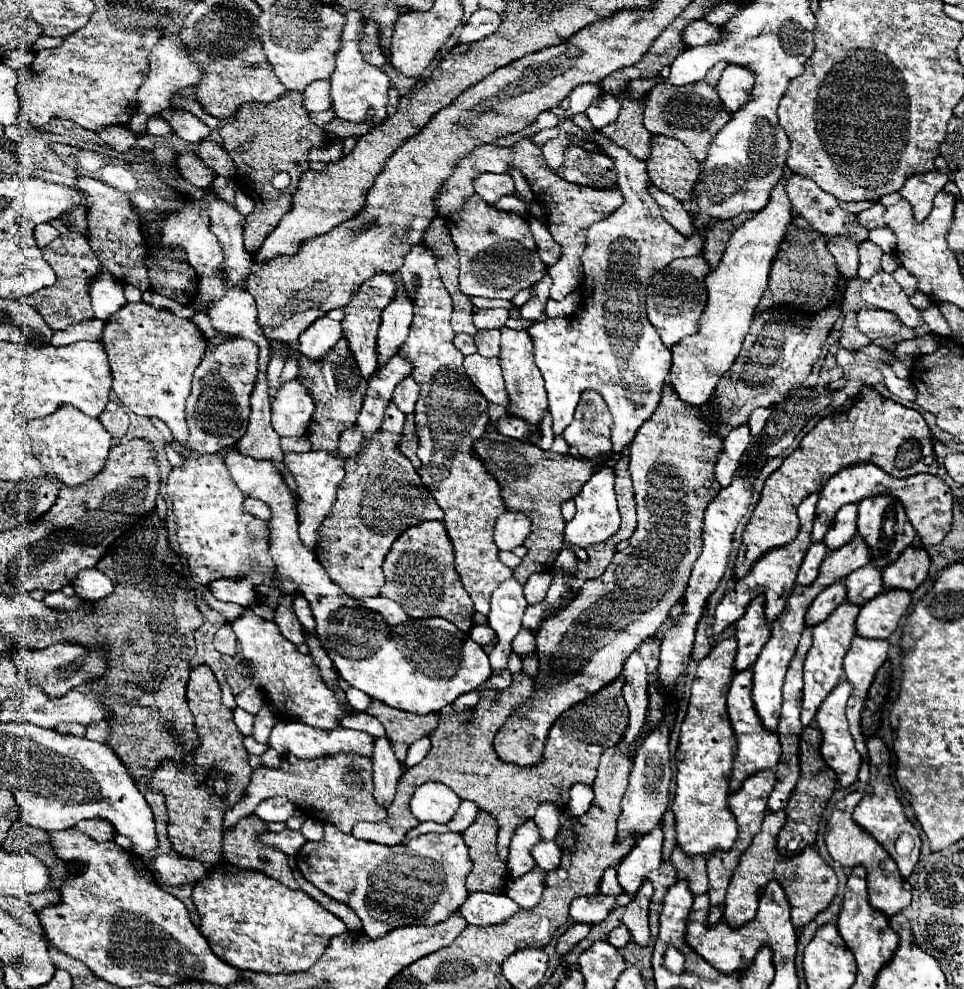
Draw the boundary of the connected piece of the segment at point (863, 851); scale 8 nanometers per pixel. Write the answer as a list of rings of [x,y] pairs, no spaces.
[[[851,792],[847,798],[837,802],[827,828],[825,828],[825,844],[835,862],[839,862],[843,868],[855,868],[855,866],[865,866],[867,870],[867,892],[869,892],[869,904],[873,910],[883,912],[885,916],[901,912],[901,908],[909,906],[911,902],[911,884],[899,876],[899,870],[893,860],[889,860],[887,852],[879,842],[875,842],[865,830],[861,830],[853,822],[853,810],[857,802],[863,798],[863,792]]]

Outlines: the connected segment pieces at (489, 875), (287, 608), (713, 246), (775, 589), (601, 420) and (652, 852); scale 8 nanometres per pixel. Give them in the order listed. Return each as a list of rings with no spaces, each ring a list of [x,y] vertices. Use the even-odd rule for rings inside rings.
[[[477,812],[475,822],[461,832],[467,848],[469,848],[469,858],[473,860],[473,870],[467,876],[467,892],[491,892],[491,894],[503,894],[505,892],[505,884],[509,880],[509,870],[507,870],[507,862],[499,860],[497,856],[497,822],[495,818],[491,818],[485,812]]]
[[[289,594],[289,596],[283,596],[279,600],[279,608],[275,610],[275,622],[279,626],[279,632],[289,640],[293,642],[295,646],[303,644],[305,638],[303,638],[303,628],[297,626],[297,618],[295,618],[295,612],[293,612],[293,598],[295,594]]]
[[[739,214],[737,218],[731,218],[731,220],[721,220],[721,222],[715,222],[707,228],[707,234],[705,234],[705,246],[703,246],[703,256],[705,260],[715,268],[725,252],[725,244],[729,240],[729,236],[737,230],[737,226],[741,226],[743,222],[747,220],[747,214]]]
[[[795,540],[795,542],[791,542],[791,544],[787,544],[787,546],[779,548],[779,550],[767,552],[767,554],[753,566],[753,570],[751,570],[745,578],[741,578],[739,582],[735,582],[735,588],[733,588],[729,594],[725,594],[725,598],[723,598],[723,600],[719,602],[719,606],[715,608],[713,634],[717,636],[717,634],[721,634],[727,626],[735,624],[735,622],[745,614],[749,602],[751,602],[753,598],[757,598],[757,596],[763,596],[763,598],[765,598],[765,616],[767,616],[769,622],[773,622],[773,620],[779,616],[779,612],[783,610],[783,606],[785,606],[785,602],[787,602],[787,598],[789,598],[793,586],[795,586],[797,570],[799,570],[801,560],[803,560],[803,556],[805,556],[805,552],[807,552],[807,546],[809,546],[809,542],[799,542],[799,540]]]
[[[585,390],[575,410],[575,420],[567,426],[563,438],[575,456],[591,460],[599,466],[613,466],[615,458],[609,440],[611,422],[611,412],[601,394]]]
[[[657,826],[647,836],[641,836],[633,850],[619,862],[617,866],[617,880],[623,886],[625,894],[635,894],[641,888],[643,878],[653,868],[661,864],[661,844],[663,844],[663,830]]]

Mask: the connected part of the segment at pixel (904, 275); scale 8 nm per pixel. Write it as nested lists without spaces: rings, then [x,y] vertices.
[[[903,266],[895,270],[893,278],[895,278],[895,280],[901,284],[901,288],[903,288],[903,290],[905,290],[909,296],[917,292],[917,282],[915,282],[915,276],[913,276],[913,274],[909,274],[907,270],[903,270]]]

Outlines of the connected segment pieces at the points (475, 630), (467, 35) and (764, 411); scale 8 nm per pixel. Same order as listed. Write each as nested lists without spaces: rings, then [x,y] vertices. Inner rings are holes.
[[[483,624],[483,626],[473,626],[473,628],[469,630],[469,636],[471,636],[471,640],[475,640],[479,646],[487,646],[487,644],[491,644],[491,642],[495,640],[495,632],[493,632],[491,626],[487,626],[487,624]]]
[[[477,10],[463,24],[457,44],[471,44],[483,36],[493,34],[499,28],[499,14],[493,10]]]
[[[757,408],[753,414],[751,414],[751,418],[749,418],[749,428],[751,428],[751,434],[753,436],[757,436],[761,430],[763,430],[763,426],[765,426],[765,422],[767,422],[767,418],[771,416],[771,408]]]

